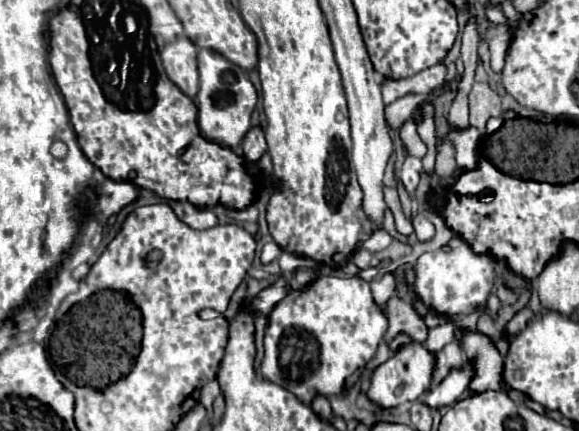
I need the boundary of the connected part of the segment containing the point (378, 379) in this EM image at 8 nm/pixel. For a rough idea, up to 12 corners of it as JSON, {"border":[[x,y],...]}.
{"border":[[417,340],[373,372],[369,400],[395,408],[429,388],[435,356]]}

